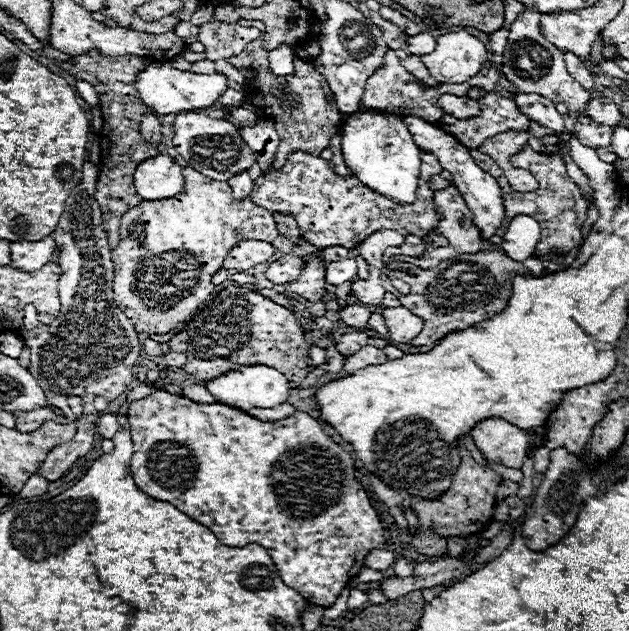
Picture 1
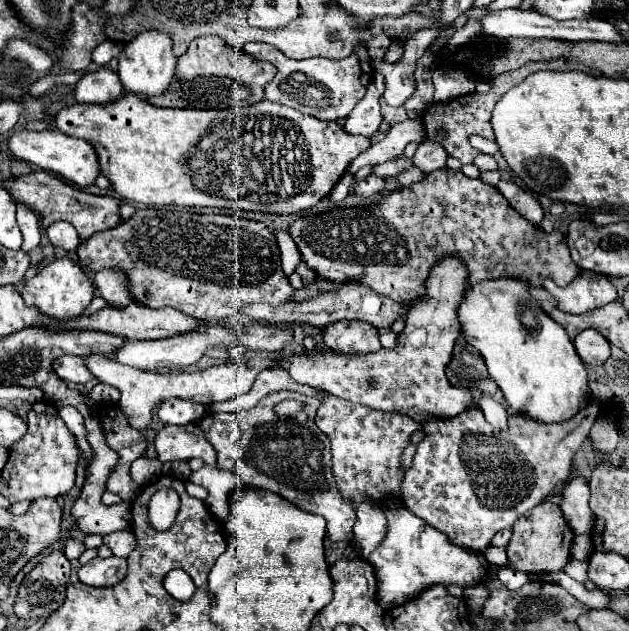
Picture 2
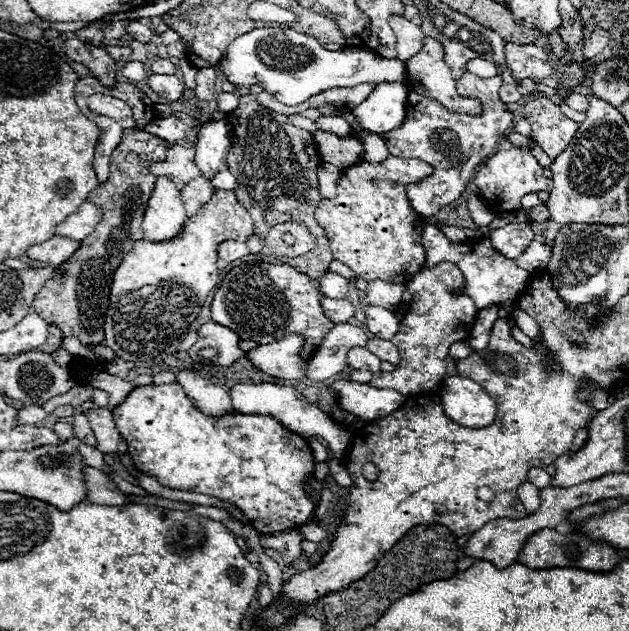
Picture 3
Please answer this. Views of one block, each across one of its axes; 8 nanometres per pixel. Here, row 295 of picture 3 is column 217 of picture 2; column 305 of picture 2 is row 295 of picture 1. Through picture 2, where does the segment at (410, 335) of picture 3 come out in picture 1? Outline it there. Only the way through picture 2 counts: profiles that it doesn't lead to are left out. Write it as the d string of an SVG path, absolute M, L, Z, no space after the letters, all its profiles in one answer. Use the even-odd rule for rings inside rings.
M484 250L476 254L460 254L458 258L444 260L430 270L416 268L412 282L408 282L412 286L412 292L408 296L390 290L400 300L402 306L406 306L412 314L418 314L426 322L422 334L418 334L418 338L414 338L410 346L426 346L438 342L448 332L466 330L502 312L512 296L512 278L518 274L542 276L544 274L542 260L532 256L522 262L516 262L502 252Z

